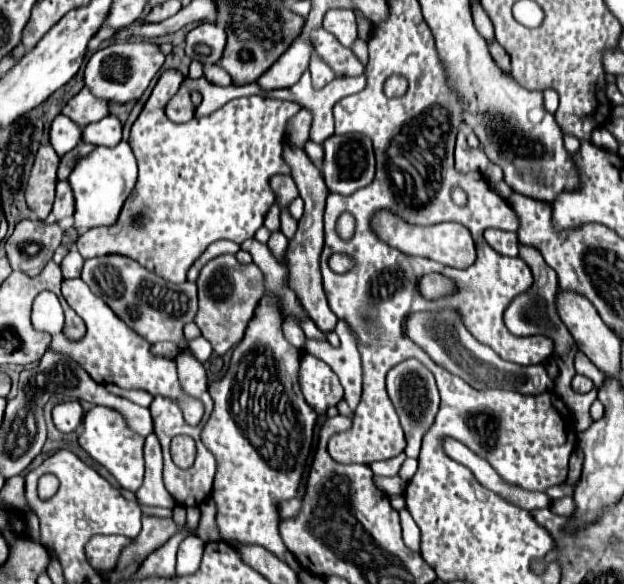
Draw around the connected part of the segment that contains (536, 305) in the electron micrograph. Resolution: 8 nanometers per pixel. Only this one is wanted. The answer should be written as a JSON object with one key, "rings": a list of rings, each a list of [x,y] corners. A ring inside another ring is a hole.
{"rings":[[[519,246],[519,256],[529,264],[533,276],[535,276],[535,282],[533,286],[519,294],[511,304],[509,308],[505,310],[505,326],[511,334],[515,336],[531,336],[531,332],[537,332],[537,334],[543,334],[543,336],[549,336],[555,344],[555,350],[553,350],[553,358],[559,366],[559,376],[555,380],[555,394],[561,396],[561,400],[565,402],[565,406],[569,408],[573,420],[575,420],[575,428],[577,432],[583,432],[591,426],[593,418],[589,414],[589,408],[593,404],[593,400],[597,398],[597,392],[589,392],[589,394],[575,394],[573,388],[571,388],[571,380],[573,380],[573,356],[577,352],[577,344],[573,340],[573,336],[569,334],[569,330],[565,328],[565,324],[561,322],[559,314],[557,314],[557,292],[559,292],[559,284],[557,284],[557,274],[545,264],[545,260],[537,254],[535,248],[529,248],[529,246]]]}

